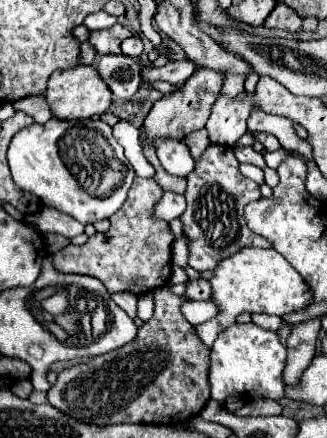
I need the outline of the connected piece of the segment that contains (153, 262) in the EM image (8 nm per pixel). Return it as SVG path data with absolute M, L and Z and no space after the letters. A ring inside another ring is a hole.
M134 178L134 184L128 192L128 198L124 206L110 218L110 230L100 234L96 232L90 236L82 246L66 246L54 254L54 268L62 274L88 274L98 278L110 294L116 292L132 292L132 294L146 294L150 290L162 288L170 282L172 274L172 250L170 244L174 242L174 234L170 232L168 224L162 224L162 220L154 220L154 204L162 198L162 188L154 182L154 178Z

